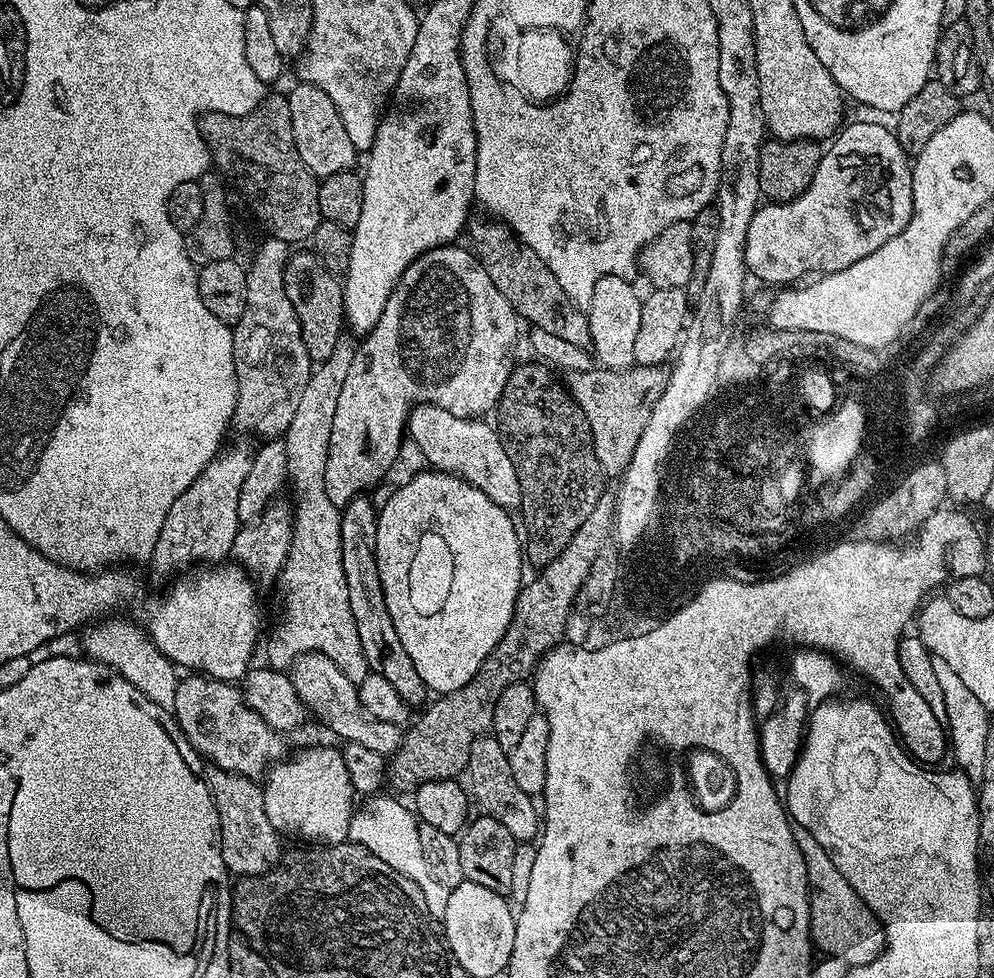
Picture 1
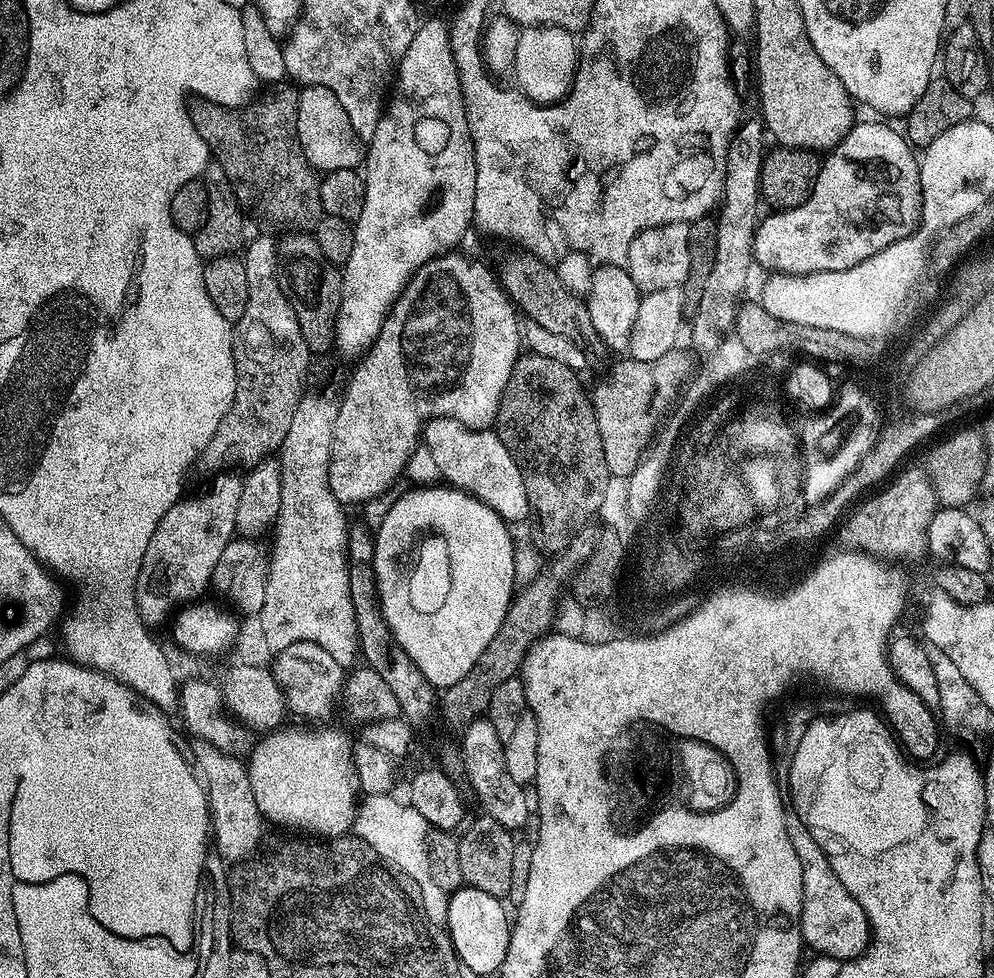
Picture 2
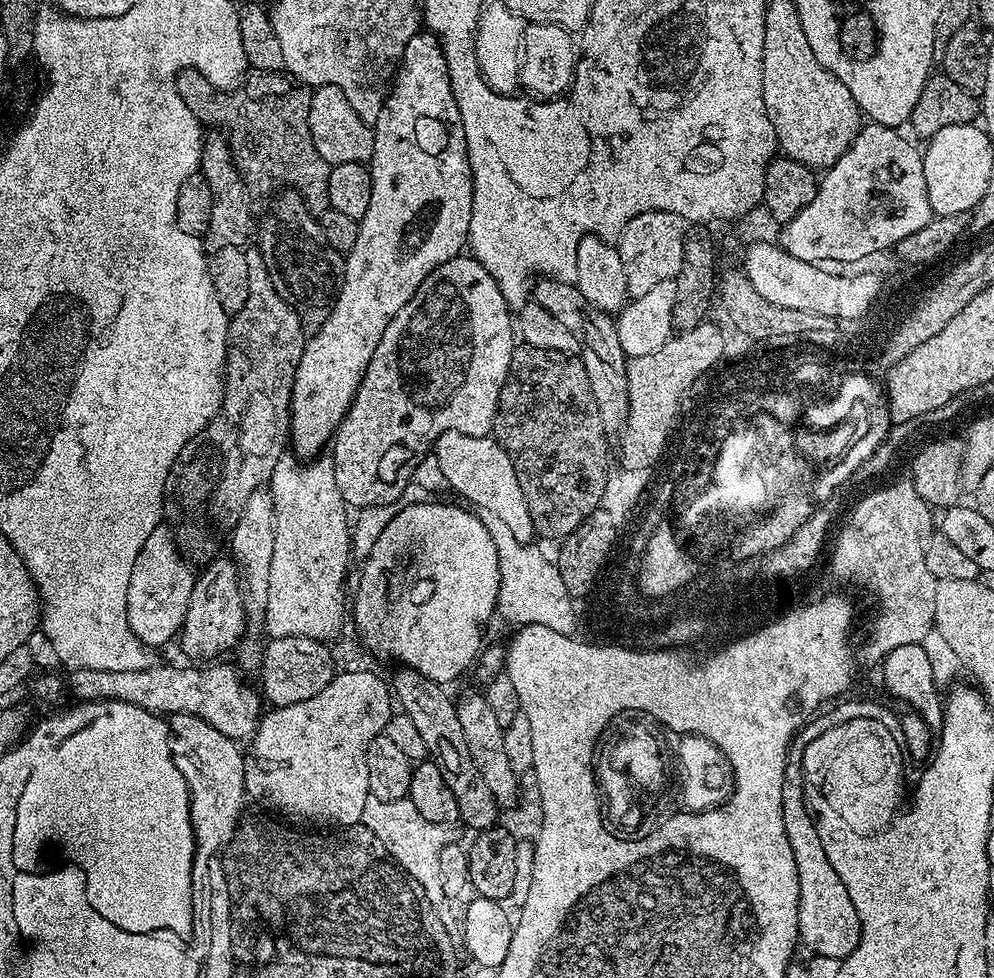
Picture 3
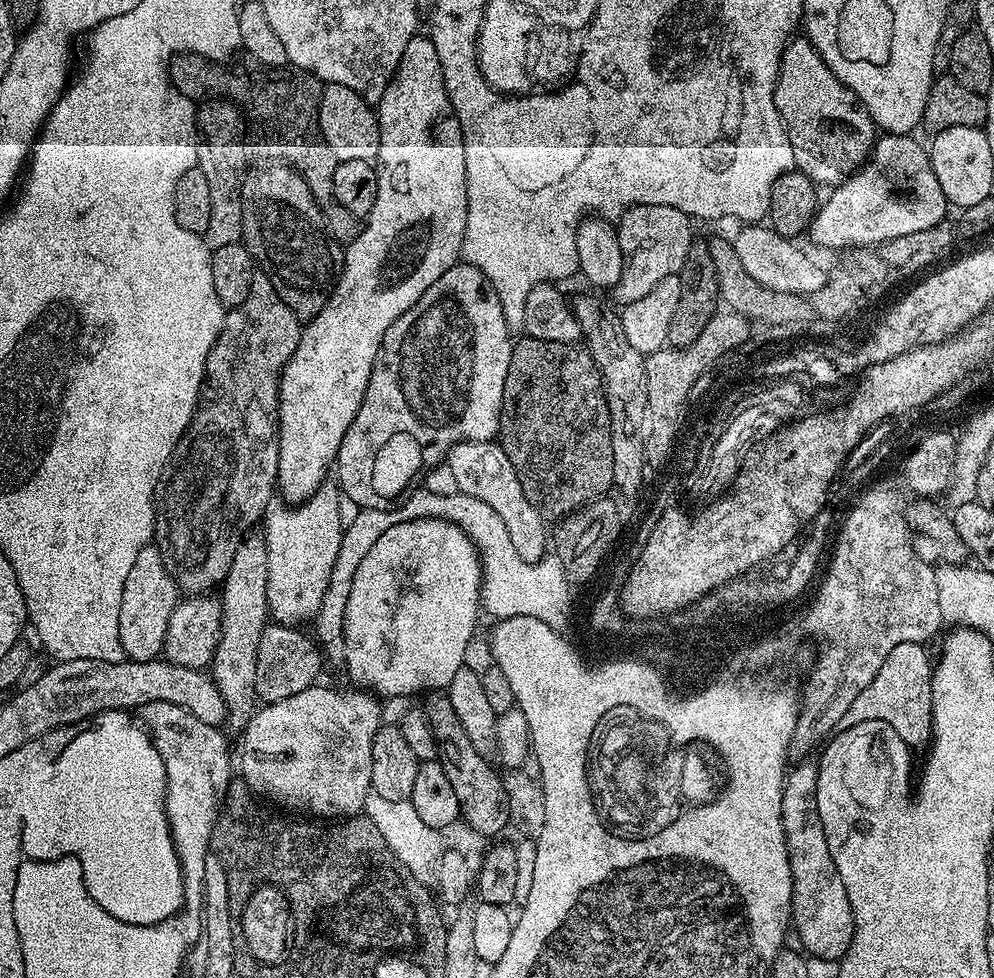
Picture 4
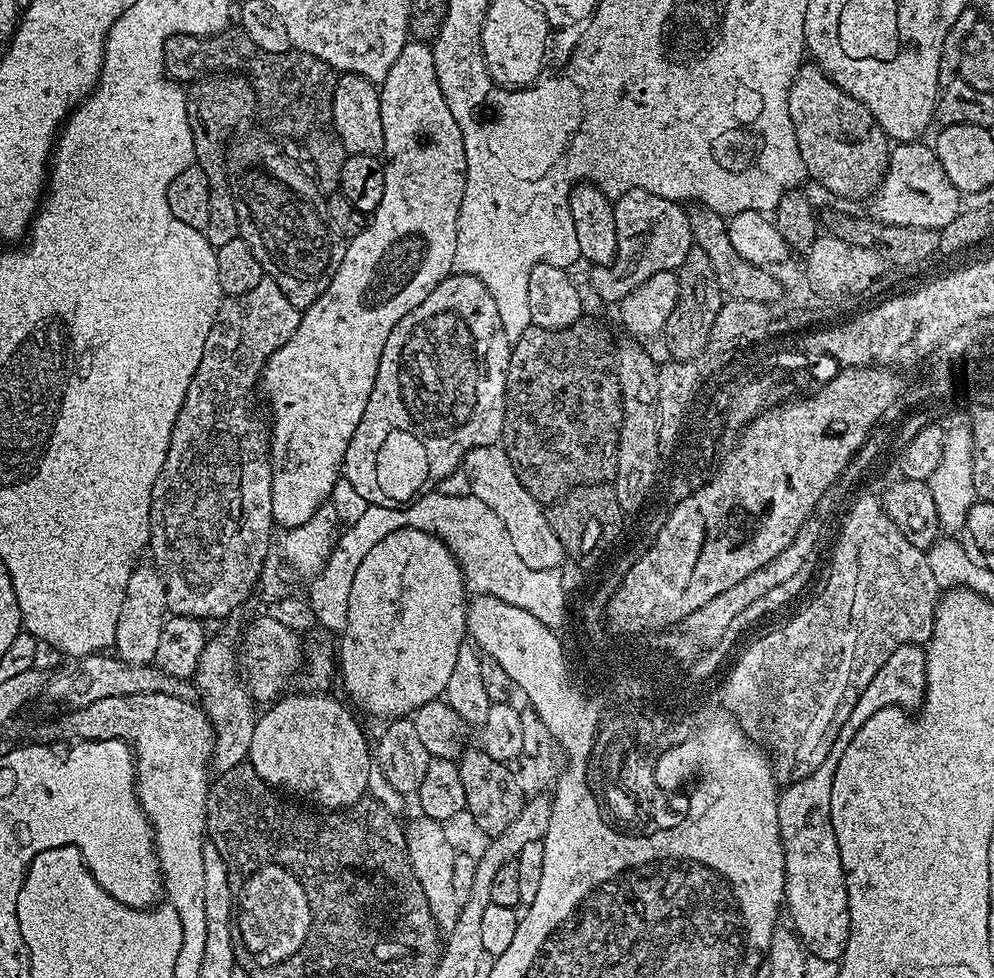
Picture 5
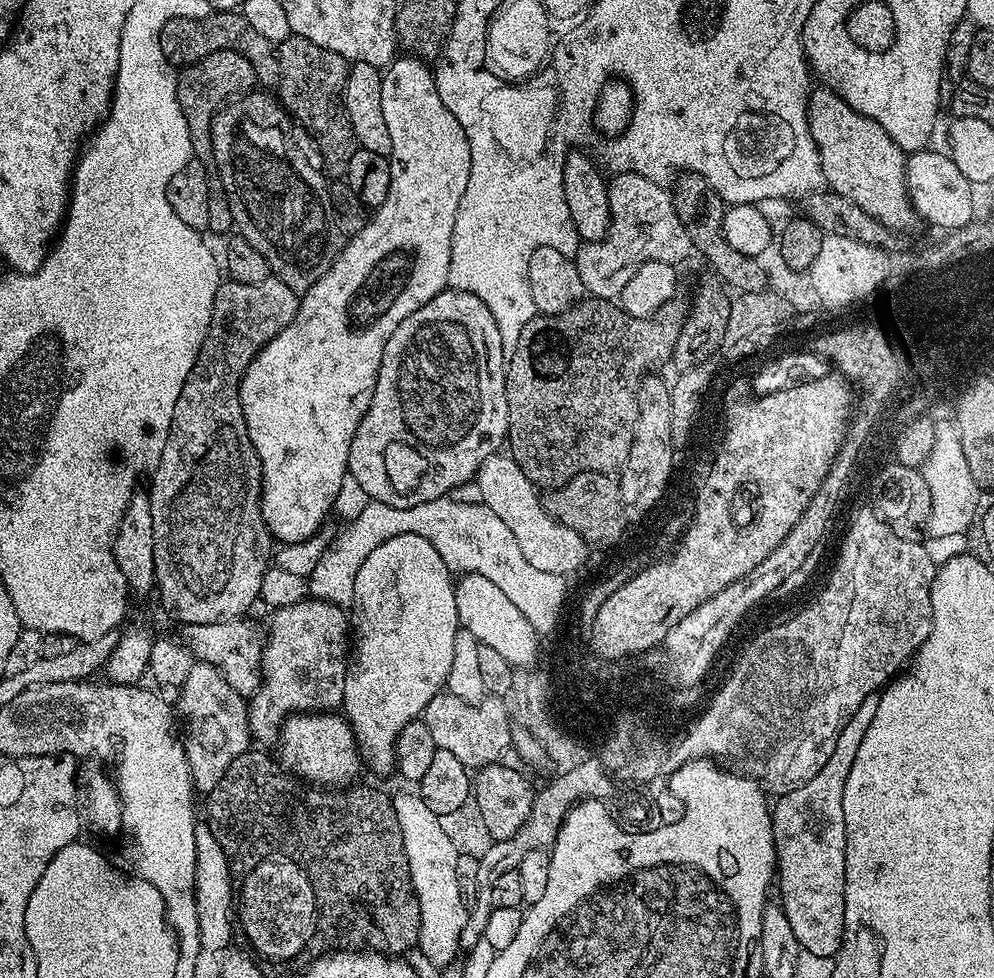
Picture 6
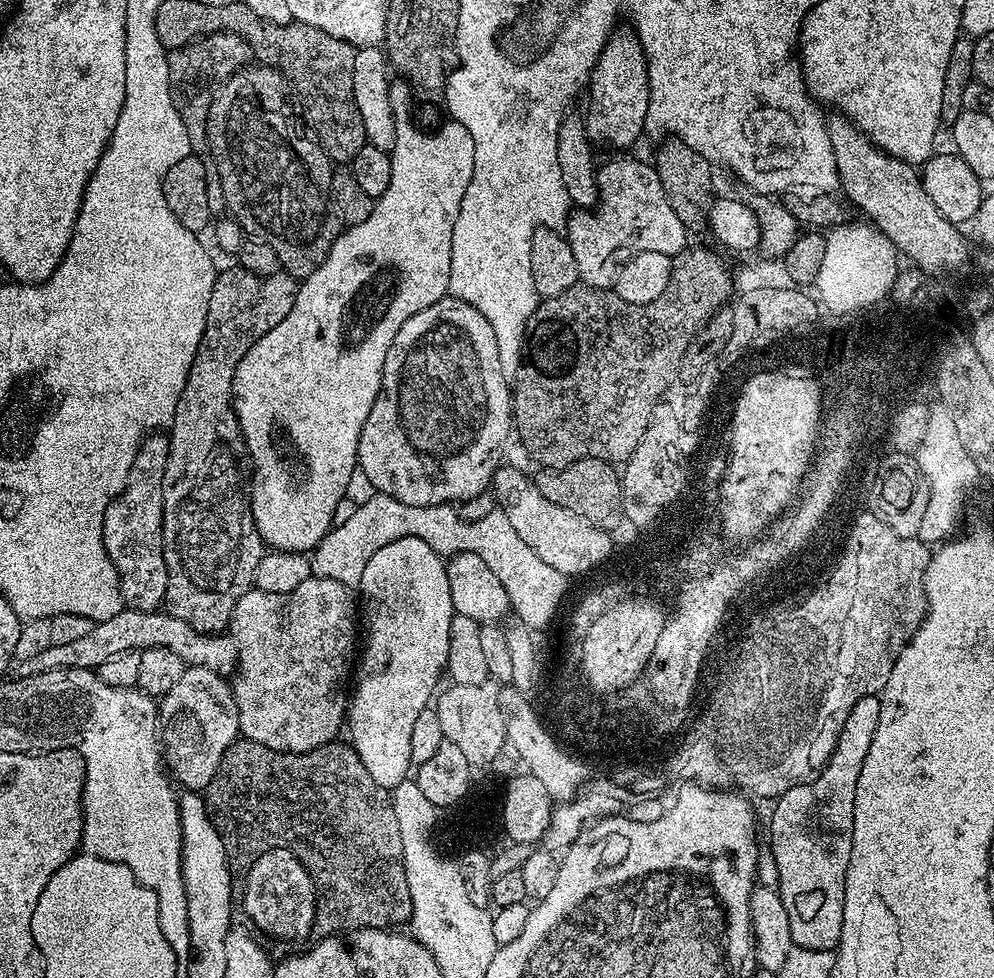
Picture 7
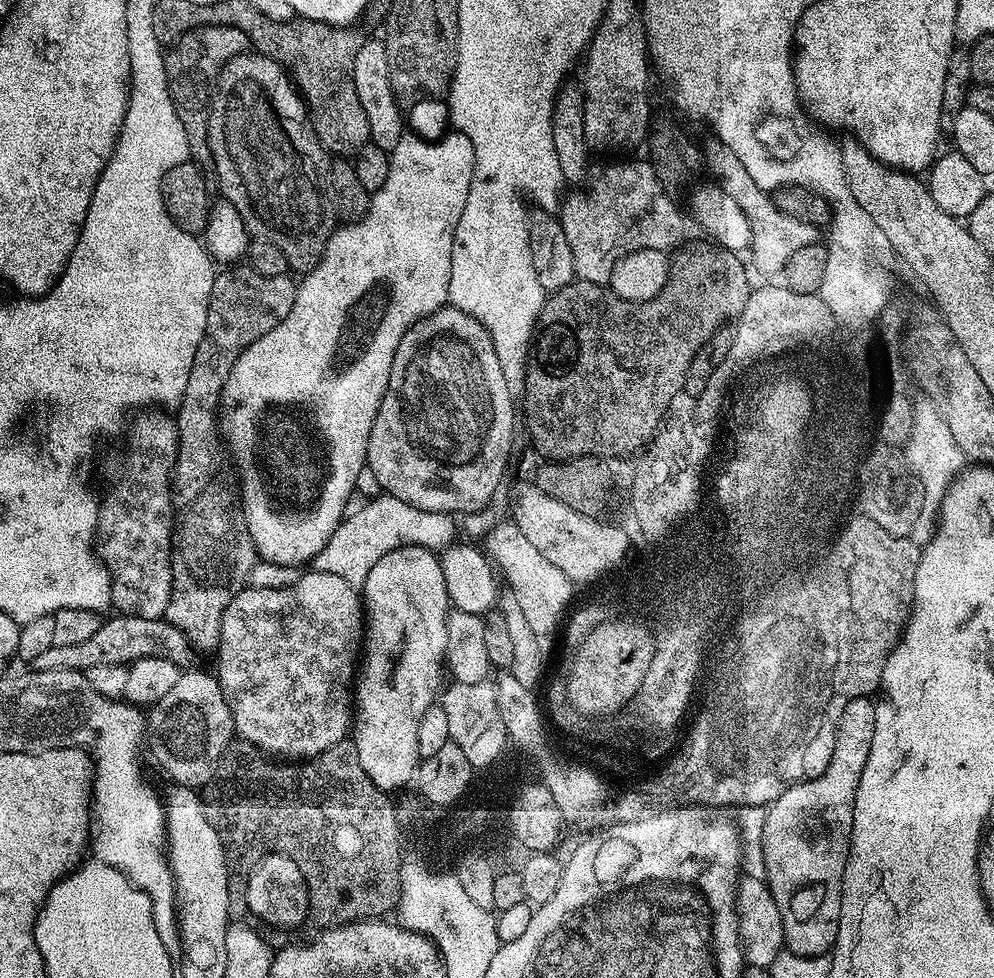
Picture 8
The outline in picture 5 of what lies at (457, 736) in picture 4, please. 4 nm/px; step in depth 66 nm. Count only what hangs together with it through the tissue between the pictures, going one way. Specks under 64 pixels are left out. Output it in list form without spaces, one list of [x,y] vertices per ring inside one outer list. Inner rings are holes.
[[[477,747],[461,751],[458,757],[462,790],[466,792],[464,803],[467,815],[472,815],[476,828],[485,838],[496,837],[510,826],[523,810],[526,797],[515,785],[513,769],[507,763],[490,758]]]

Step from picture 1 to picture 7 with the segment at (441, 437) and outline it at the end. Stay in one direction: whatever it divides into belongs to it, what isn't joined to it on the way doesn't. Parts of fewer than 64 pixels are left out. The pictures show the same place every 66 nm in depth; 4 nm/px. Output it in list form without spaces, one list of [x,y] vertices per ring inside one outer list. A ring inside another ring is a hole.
[[[507,464],[501,465],[496,469],[495,478],[492,479],[492,492],[502,503],[499,504],[501,511],[506,514],[518,536],[522,536],[528,544],[534,546],[534,552],[538,554],[542,562],[553,566],[554,570],[558,570],[566,578],[572,572],[592,566],[608,552],[608,538],[600,534],[594,524],[582,519],[573,511],[550,502],[548,498],[545,500],[538,498],[541,492],[535,481],[530,476],[528,478],[522,471]]]

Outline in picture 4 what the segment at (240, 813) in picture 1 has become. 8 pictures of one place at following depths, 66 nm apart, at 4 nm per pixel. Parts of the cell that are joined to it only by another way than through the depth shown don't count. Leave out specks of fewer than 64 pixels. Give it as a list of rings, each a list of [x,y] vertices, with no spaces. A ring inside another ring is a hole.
[[[150,702],[144,705],[142,709],[142,724],[145,729],[150,730],[152,737],[152,743],[155,744],[158,754],[162,754],[162,762],[166,766],[166,774],[168,775],[168,790],[164,793],[164,812],[168,815],[168,825],[172,827],[172,841],[176,843],[176,853],[180,856],[180,860],[187,868],[188,880],[191,884],[202,882],[206,879],[206,873],[204,871],[208,868],[208,852],[210,856],[210,845],[213,843],[212,829],[216,826],[216,821],[222,811],[222,805],[224,803],[224,797],[228,794],[228,785],[233,783],[234,780],[234,756],[228,753],[228,740],[220,733],[221,729],[215,724],[207,724],[202,722],[198,718],[194,718],[194,714],[190,714],[186,710],[182,710],[182,706],[174,706],[170,702]]]

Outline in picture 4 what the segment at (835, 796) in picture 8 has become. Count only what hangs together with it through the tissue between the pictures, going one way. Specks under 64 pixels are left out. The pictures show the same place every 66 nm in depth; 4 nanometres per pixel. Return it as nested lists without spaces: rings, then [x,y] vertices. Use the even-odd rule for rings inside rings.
[[[902,642],[902,646],[894,646],[890,654],[886,654],[886,662],[878,674],[874,674],[874,682],[850,702],[850,710],[842,714],[839,727],[841,729],[854,726],[863,720],[873,718],[892,718],[899,708],[908,704],[908,695],[912,692],[912,679],[916,679],[916,740],[927,745],[932,738],[932,674],[934,671],[933,657],[928,657],[929,649],[922,644]],[[815,763],[800,764],[787,773],[782,794],[782,826],[792,875],[790,924],[794,936],[796,932],[799,947],[808,956],[839,962],[846,950],[850,950],[854,938],[854,914],[850,910],[850,898],[846,898],[846,886],[842,886],[842,878],[838,878],[838,866],[834,866],[834,858],[830,858],[830,846],[826,846],[826,834],[816,809]]]

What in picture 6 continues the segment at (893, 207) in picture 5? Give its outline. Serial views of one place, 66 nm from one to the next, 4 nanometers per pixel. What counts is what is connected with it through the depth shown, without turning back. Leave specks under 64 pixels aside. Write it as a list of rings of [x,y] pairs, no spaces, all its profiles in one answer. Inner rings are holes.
[[[921,150],[907,157],[908,197],[921,221],[929,220],[934,227],[944,228],[943,230],[955,230],[971,218],[974,188],[962,174],[962,170],[954,166],[951,156],[943,151],[932,151]]]

